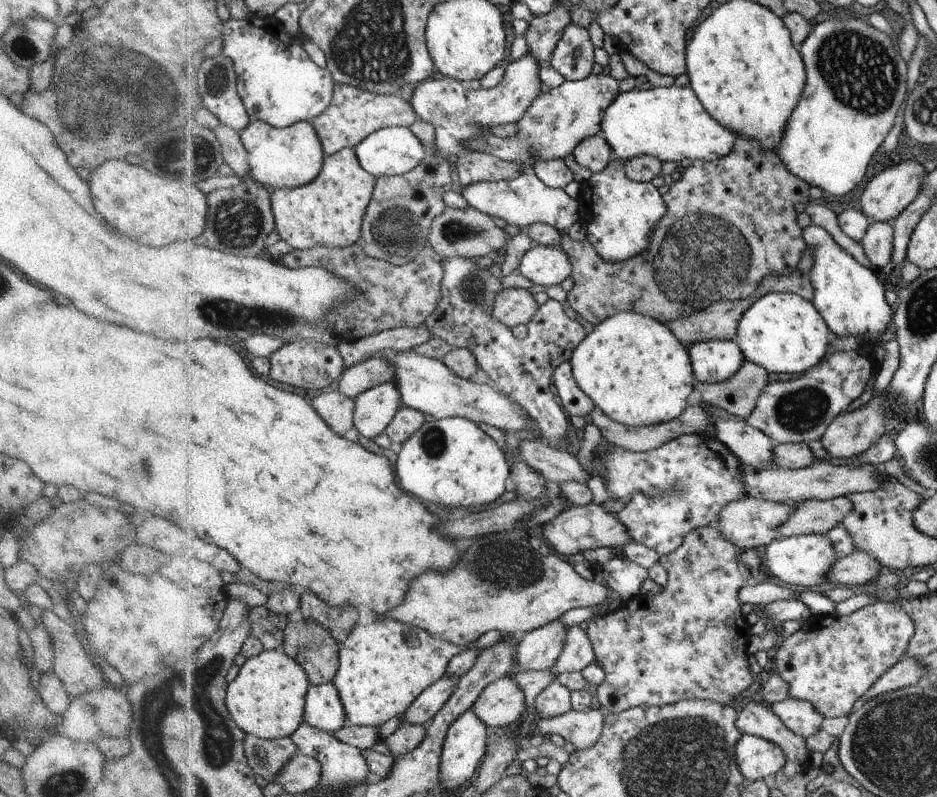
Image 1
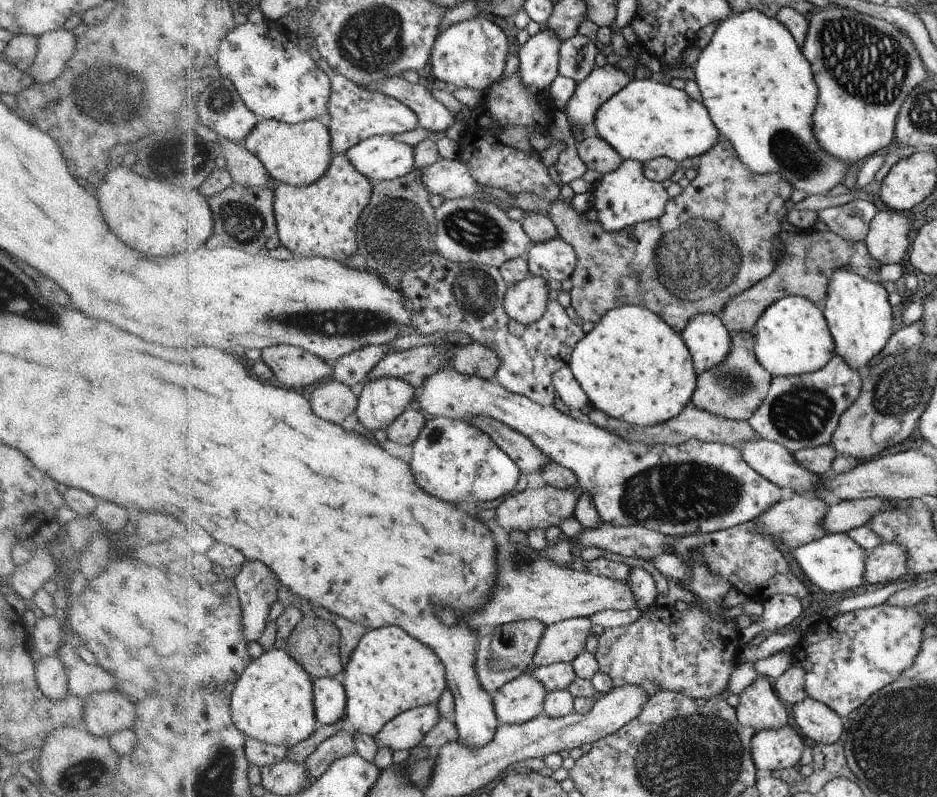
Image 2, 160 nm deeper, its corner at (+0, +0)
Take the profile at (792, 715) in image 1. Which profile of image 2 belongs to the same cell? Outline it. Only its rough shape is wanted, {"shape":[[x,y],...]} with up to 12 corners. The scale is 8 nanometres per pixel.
{"shape":[[827,704],[792,707],[794,727],[808,742],[833,745],[845,719]]}

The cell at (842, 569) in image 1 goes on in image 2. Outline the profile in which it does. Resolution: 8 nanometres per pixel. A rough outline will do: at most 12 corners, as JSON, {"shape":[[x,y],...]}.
{"shape":[[884,542],[868,552],[871,588],[910,574],[908,549]]}

